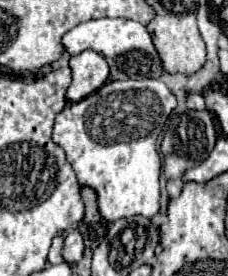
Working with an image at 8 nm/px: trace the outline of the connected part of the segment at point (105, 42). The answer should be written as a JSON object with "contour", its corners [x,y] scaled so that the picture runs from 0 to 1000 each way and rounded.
{"contour":[[[443,65],[443,72],[390,72],[320,109],[303,109],[276,130],[276,167],[303,196],[355,196],[364,181],[417,181],[461,203],[487,283],[496,290],[618,290],[618,283],[706,283],[724,268],[706,210],[671,167],[671,138],[645,116],[645,94],[592,80],[592,72],[539,72],[539,65]]]}

